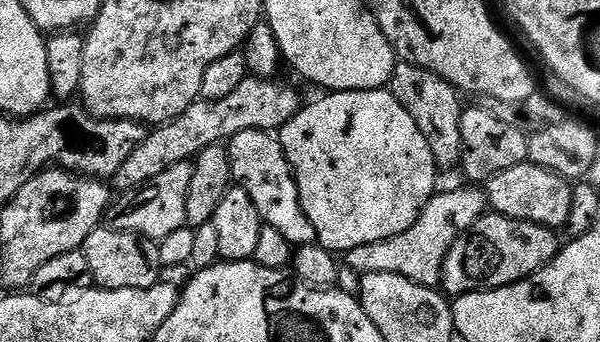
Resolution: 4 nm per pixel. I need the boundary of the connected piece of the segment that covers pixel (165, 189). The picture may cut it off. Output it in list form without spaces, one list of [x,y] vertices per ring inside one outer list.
[[[178,163],[173,169],[165,169],[165,173],[153,177],[153,181],[120,194],[107,208],[105,226],[114,231],[132,231],[134,235],[156,241],[169,237],[169,233],[187,226],[187,202],[192,181],[191,163]]]

